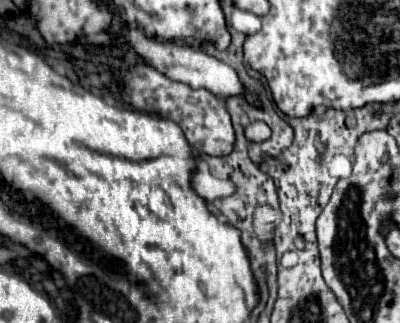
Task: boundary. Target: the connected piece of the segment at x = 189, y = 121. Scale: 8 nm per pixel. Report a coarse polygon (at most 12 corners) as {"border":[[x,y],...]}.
{"border":[[149,64],[123,78],[123,100],[179,124],[189,146],[227,156],[223,102]]}

